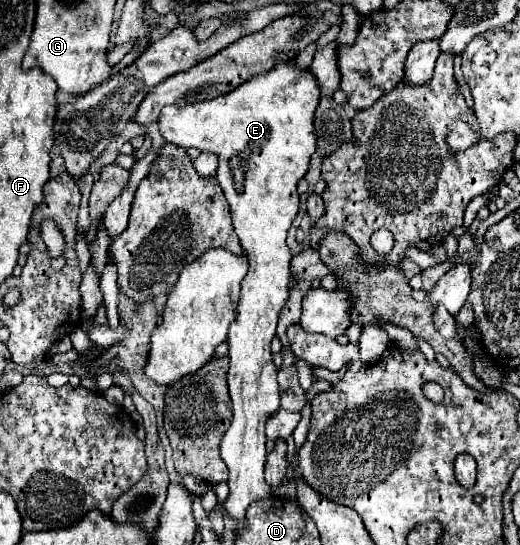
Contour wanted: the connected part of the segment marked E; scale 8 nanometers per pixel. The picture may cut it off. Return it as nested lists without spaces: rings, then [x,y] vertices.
[[[282,62],[280,66],[276,66],[276,70],[260,74],[252,78],[250,82],[244,82],[236,90],[224,96],[218,96],[214,100],[204,100],[200,104],[190,104],[184,108],[164,106],[158,118],[158,128],[166,142],[176,144],[180,148],[198,148],[202,152],[214,152],[216,156],[220,156],[220,166],[218,166],[216,176],[222,176],[218,178],[218,182],[230,204],[236,234],[250,262],[250,270],[246,278],[242,280],[238,318],[230,324],[230,330],[228,330],[228,344],[230,344],[228,388],[230,388],[234,418],[220,442],[220,456],[226,462],[228,472],[230,472],[228,476],[230,494],[224,506],[226,506],[228,516],[236,522],[244,520],[246,510],[252,502],[260,498],[268,498],[268,494],[272,494],[270,486],[264,480],[264,462],[266,462],[264,424],[266,424],[266,418],[280,408],[280,394],[278,394],[278,382],[276,382],[276,366],[270,354],[270,342],[276,336],[278,314],[284,308],[284,302],[288,300],[292,252],[286,246],[286,232],[292,226],[292,220],[300,204],[296,182],[306,174],[310,156],[316,150],[312,118],[314,118],[314,110],[318,102],[320,102],[320,88],[314,76],[308,70],[296,68],[294,62]]]

